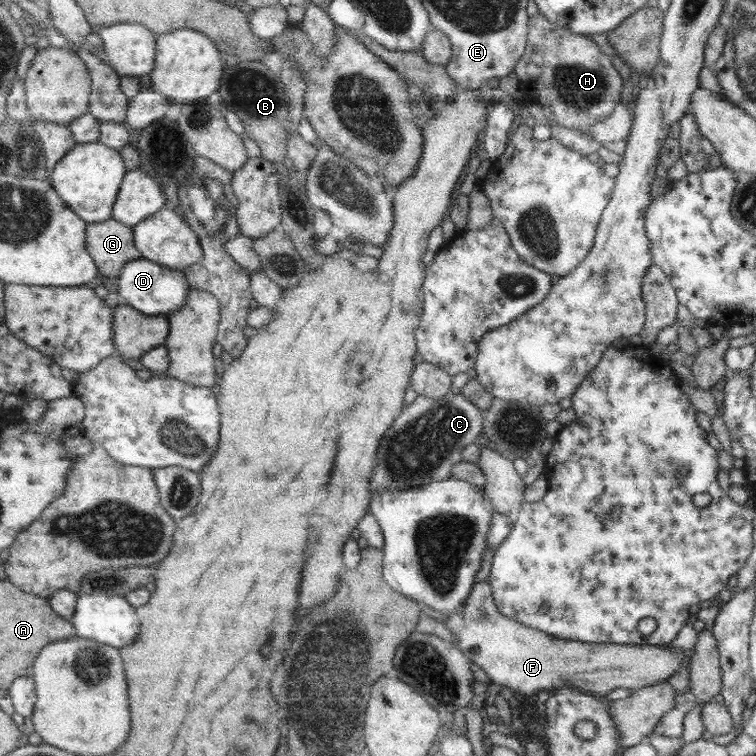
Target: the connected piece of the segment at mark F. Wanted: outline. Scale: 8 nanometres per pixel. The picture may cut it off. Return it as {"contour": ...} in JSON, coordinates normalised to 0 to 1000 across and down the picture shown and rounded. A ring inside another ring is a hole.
{"contour":[[[647,770],[631,771],[626,779],[624,787],[618,795],[618,799],[614,802],[614,807],[603,808],[595,811],[593,815],[593,831],[603,839],[608,857],[612,858],[612,862],[618,865],[623,873],[634,880],[644,892],[649,896],[651,905],[657,910],[664,910],[672,907],[680,915],[688,917],[692,921],[701,922],[706,919],[713,913],[725,913],[733,910],[765,910],[765,913],[772,913],[774,915],[786,917],[787,919],[802,921],[804,917],[810,915],[813,910],[831,910],[835,913],[841,913],[844,910],[860,907],[865,903],[873,903],[873,901],[885,899],[885,896],[889,894],[892,888],[896,888],[903,877],[909,877],[911,882],[911,873],[914,873],[915,860],[894,860],[894,857],[886,857],[885,853],[874,854],[860,854],[860,852],[780,852],[770,851],[765,848],[739,845],[734,841],[725,839],[724,836],[716,835],[710,831],[700,829],[698,827],[692,827],[688,821],[677,819],[677,816],[667,815],[667,811],[661,810],[661,803],[655,794],[655,780],[647,772]]]}

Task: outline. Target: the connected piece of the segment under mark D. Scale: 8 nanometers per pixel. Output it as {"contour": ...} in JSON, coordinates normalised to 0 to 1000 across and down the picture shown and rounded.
{"contour":[[[193,340],[169,348],[155,376],[156,386],[171,403],[197,417],[225,417],[243,407],[255,384],[243,357],[225,354]]]}

